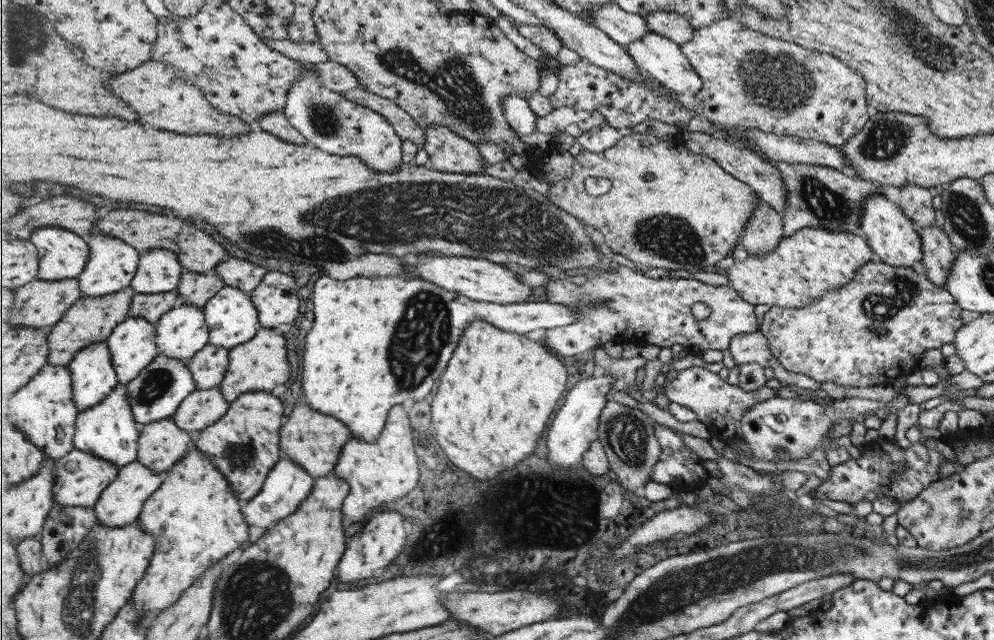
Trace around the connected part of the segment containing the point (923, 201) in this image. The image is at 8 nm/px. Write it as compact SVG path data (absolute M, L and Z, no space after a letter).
M899 186L899 206L903 214L910 218L916 227L934 223L935 211L931 207L931 191L919 186Z

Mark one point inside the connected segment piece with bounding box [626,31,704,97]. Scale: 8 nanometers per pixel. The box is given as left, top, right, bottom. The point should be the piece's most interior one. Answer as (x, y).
(663, 59)

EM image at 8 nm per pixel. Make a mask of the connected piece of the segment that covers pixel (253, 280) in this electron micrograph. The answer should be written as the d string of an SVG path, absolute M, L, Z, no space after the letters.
M236 257L223 261L213 272L219 275L227 286L240 288L246 293L257 289L268 273L267 268Z

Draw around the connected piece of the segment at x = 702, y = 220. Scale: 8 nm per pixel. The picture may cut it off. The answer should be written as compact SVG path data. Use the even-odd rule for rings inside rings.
M630 133L624 137L613 148L605 152L589 152L582 149L580 153L574 156L574 165L572 166L571 178L559 180L559 182L549 183L549 197L559 208L566 210L569 214L573 214L579 220L584 221L588 226L593 226L596 232L600 233L613 253L621 254L625 259L629 259L634 264L642 268L667 268L669 270L687 270L694 272L698 270L718 270L717 265L723 258L731 256L731 252L737 246L737 240L742 240L743 233L745 233L746 226L749 225L750 220L754 216L754 210L758 205L758 194L753 191L751 186L747 185L742 180L735 178L735 175L729 174L719 163L707 154L695 154L689 146L686 146L684 139L676 137L672 140L663 140L651 133ZM587 178L605 178L611 182L610 190L598 197L593 197L587 194L585 188L585 180Z

